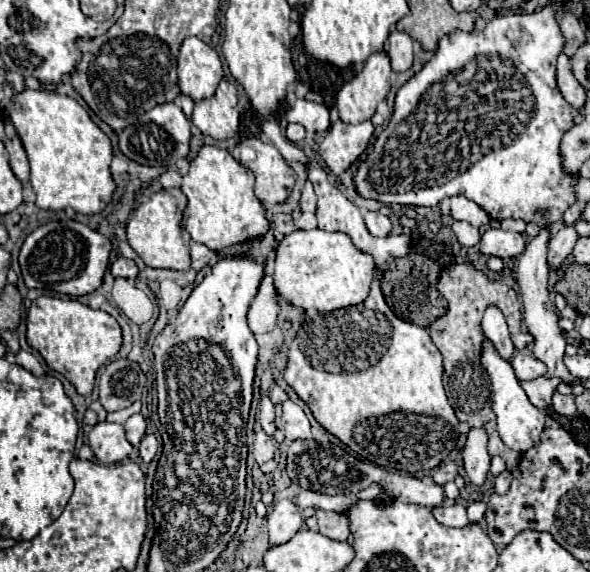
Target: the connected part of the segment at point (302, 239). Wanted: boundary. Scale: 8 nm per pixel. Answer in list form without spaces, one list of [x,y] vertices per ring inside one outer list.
[[[310,229],[294,231],[282,239],[282,243],[276,247],[272,279],[276,293],[284,301],[300,309],[316,309],[328,313],[362,303],[368,297],[372,273],[374,259],[370,259],[370,255],[362,255],[362,251],[350,243],[348,235]]]

